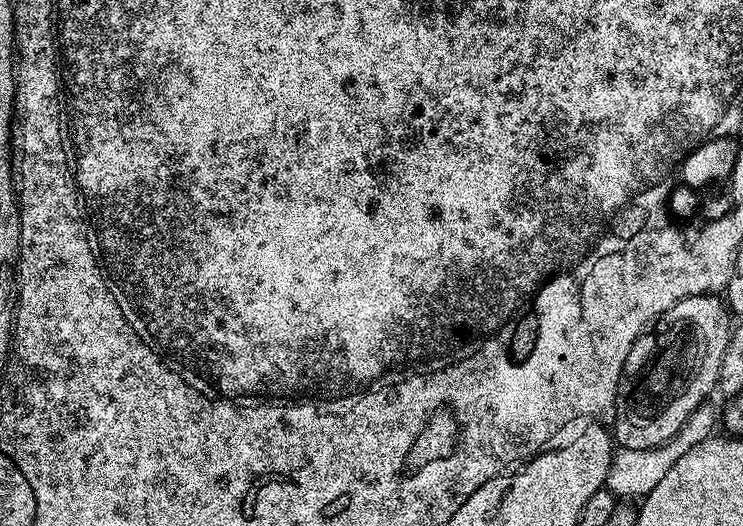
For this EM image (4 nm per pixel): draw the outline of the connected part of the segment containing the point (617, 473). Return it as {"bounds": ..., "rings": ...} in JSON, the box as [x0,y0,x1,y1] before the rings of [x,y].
{"bounds":[606,402,718,498],"rings":[[[712,402],[699,404],[694,410],[694,414],[690,414],[690,418],[682,426],[682,430],[678,430],[678,434],[674,434],[674,438],[670,438],[662,446],[647,448],[646,450],[620,448],[613,455],[606,486],[617,498],[624,498],[624,496],[643,498],[648,496],[650,490],[654,490],[654,486],[658,486],[658,482],[662,482],[662,478],[666,478],[666,473],[678,463],[678,458],[682,458],[682,454],[686,454],[688,451],[694,450],[694,446],[706,442],[717,431],[717,428],[718,408],[715,408]]]}

